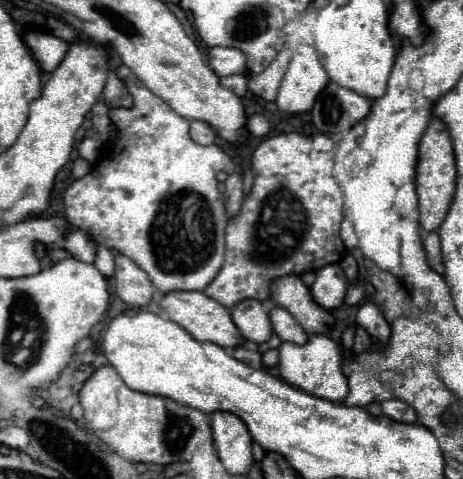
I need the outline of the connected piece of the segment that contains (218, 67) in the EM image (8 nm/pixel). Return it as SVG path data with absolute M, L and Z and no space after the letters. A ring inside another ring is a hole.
M213 47L213 49L209 49L209 67L219 77L245 73L245 55L239 49Z

